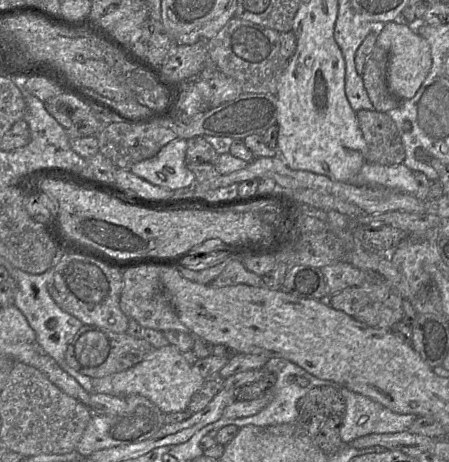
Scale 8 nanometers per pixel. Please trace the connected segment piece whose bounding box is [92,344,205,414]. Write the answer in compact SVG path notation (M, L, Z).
M174 345L155 349L135 366L103 378L93 378L94 392L120 398L140 395L155 404L164 414L181 412L188 408L193 394L201 388L205 379L193 371L192 361Z

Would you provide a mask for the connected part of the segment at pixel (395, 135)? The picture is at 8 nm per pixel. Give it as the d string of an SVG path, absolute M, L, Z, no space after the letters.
M362 109L356 112L359 128L367 144L367 160L381 165L403 163L405 150L399 131L386 112Z

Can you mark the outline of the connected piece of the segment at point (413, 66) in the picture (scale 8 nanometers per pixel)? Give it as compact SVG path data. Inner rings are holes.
M388 22L377 35L376 45L385 49L389 55L387 67L387 86L400 100L414 97L432 66L432 56L428 42L406 24Z

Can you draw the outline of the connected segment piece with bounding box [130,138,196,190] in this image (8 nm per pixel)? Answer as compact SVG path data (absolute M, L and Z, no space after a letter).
M177 138L155 156L134 164L130 171L163 188L177 190L190 187L196 179L186 166L186 149L187 140Z

